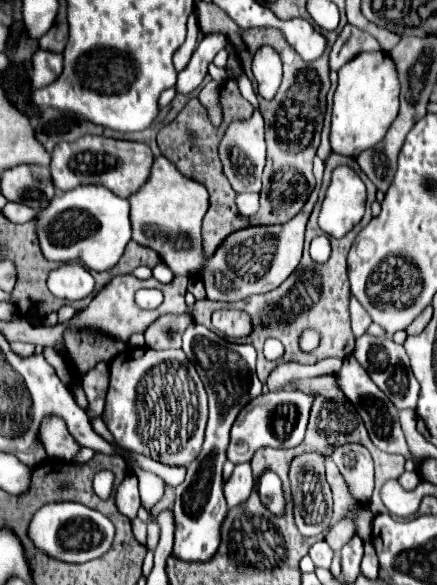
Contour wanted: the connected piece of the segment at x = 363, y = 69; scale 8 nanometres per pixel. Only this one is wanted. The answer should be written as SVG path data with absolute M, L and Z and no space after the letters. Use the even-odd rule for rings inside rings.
M362 52L338 70L338 88L334 92L334 112L330 144L332 150L356 158L360 152L374 148L398 116L400 80L394 60L382 52Z

